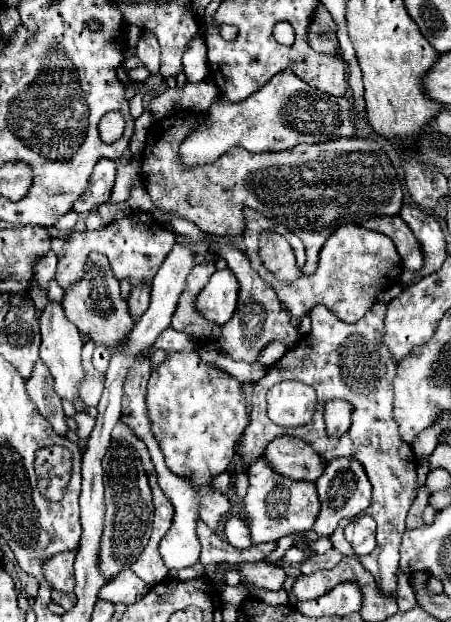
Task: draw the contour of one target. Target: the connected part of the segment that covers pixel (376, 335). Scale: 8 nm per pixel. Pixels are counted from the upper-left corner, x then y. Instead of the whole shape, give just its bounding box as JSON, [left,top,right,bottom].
[240,303,416,595]

